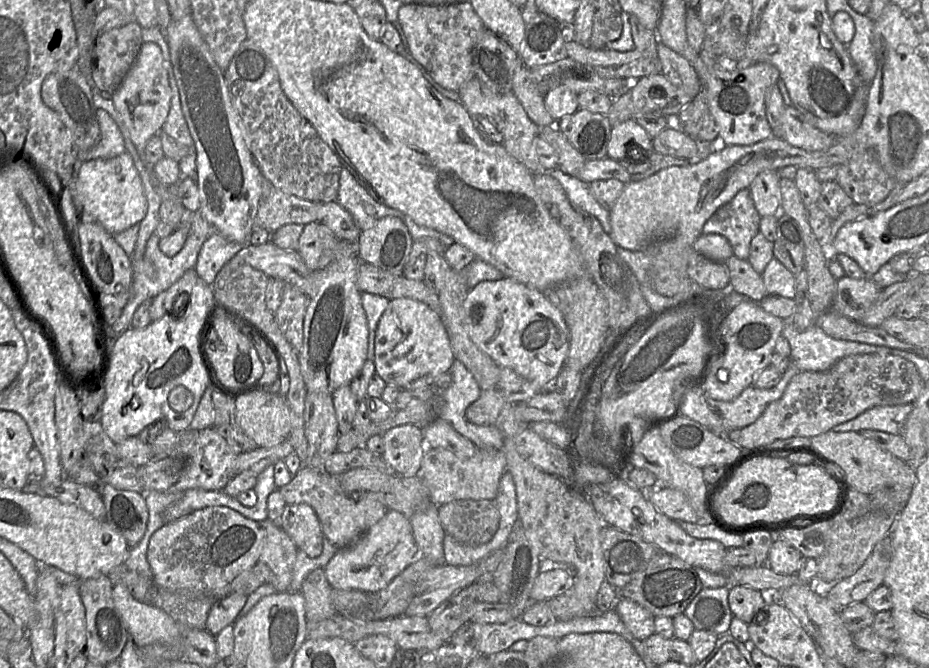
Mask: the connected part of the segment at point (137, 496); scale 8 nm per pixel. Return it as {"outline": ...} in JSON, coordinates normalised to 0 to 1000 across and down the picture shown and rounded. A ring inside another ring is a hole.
{"outline":[[[113,723],[109,746],[113,757],[113,777],[137,811],[138,820],[153,807],[160,775],[156,753],[157,737],[127,734]]]}

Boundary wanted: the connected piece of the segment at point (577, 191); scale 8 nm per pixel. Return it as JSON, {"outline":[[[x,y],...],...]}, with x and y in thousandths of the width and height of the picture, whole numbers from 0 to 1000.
{"outline":[[[602,251],[583,254],[603,274],[611,298],[617,305],[639,323],[645,331],[649,344],[654,350],[657,349],[656,316],[648,310],[637,292],[634,274],[622,268],[620,263],[610,262]]]}

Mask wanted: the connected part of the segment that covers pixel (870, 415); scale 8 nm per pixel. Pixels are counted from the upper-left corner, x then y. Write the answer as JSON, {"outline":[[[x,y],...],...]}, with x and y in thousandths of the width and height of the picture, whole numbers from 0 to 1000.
{"outline":[[[982,605],[941,608],[917,629],[899,638],[899,647],[927,647],[938,642],[958,650],[969,650],[972,633],[981,615]]]}

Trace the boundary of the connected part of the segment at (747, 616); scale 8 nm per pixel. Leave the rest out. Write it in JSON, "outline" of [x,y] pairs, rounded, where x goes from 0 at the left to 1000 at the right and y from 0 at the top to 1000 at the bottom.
{"outline":[[[786,877],[784,901],[789,921],[800,931],[811,931],[813,919],[820,910],[825,910],[828,922],[829,894],[804,877]]]}

